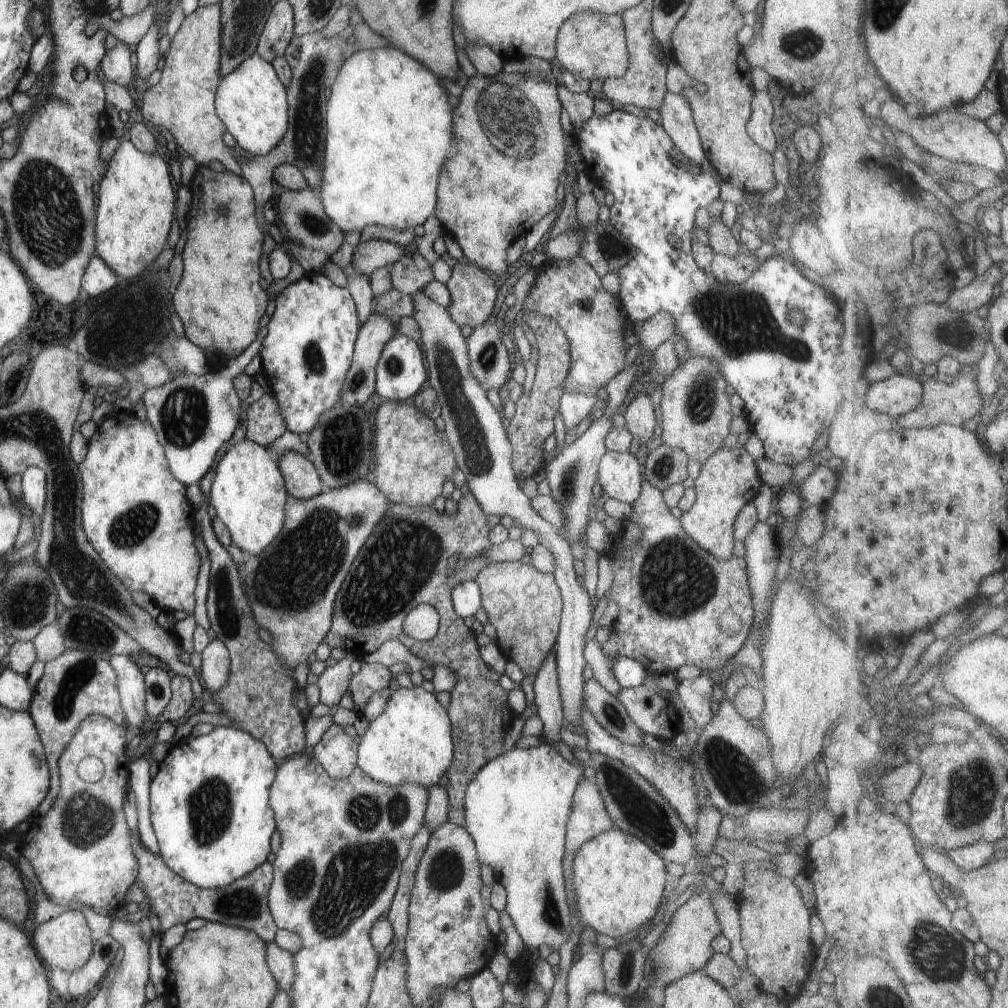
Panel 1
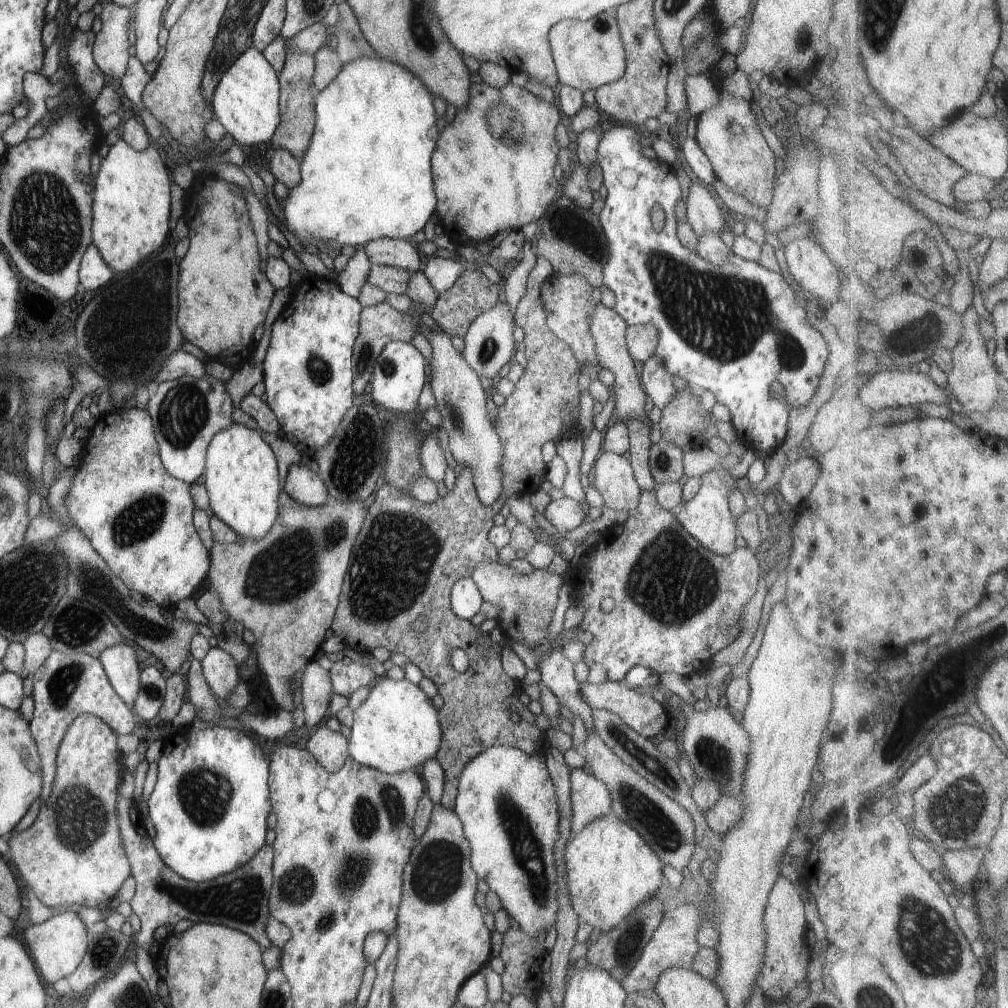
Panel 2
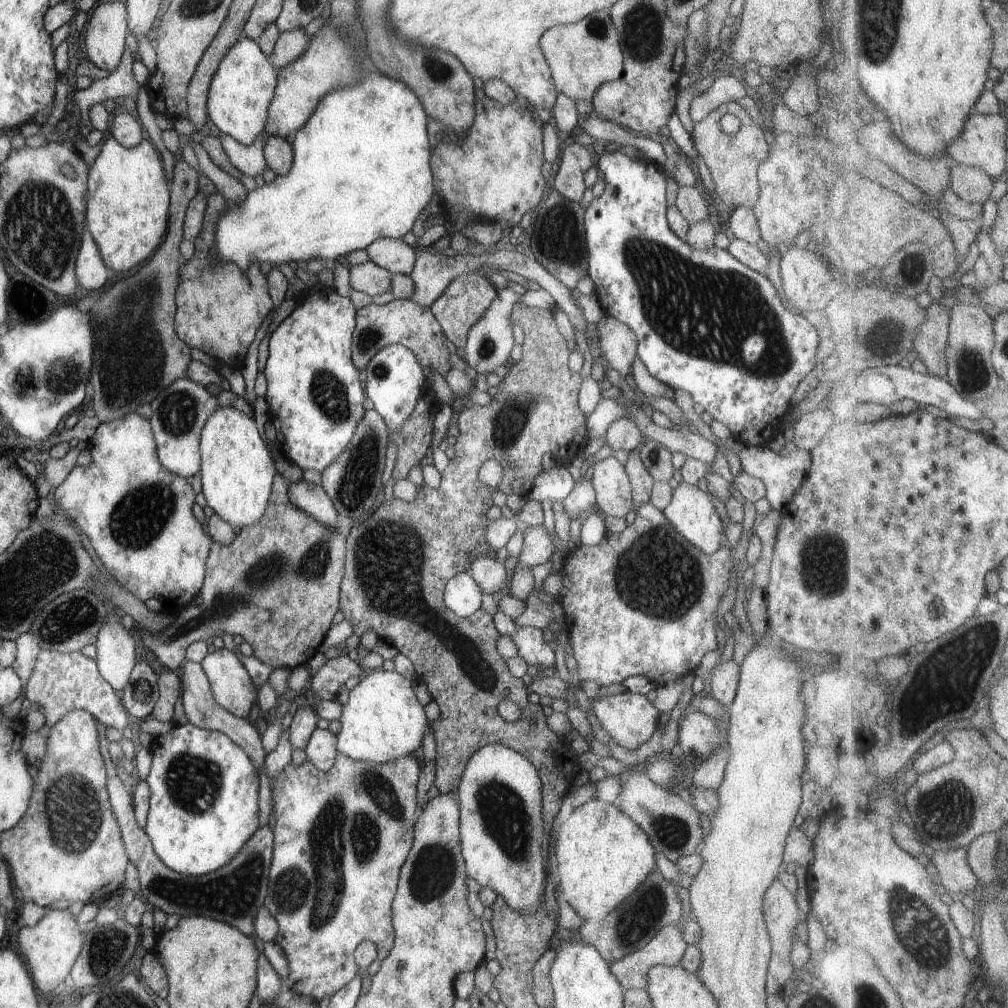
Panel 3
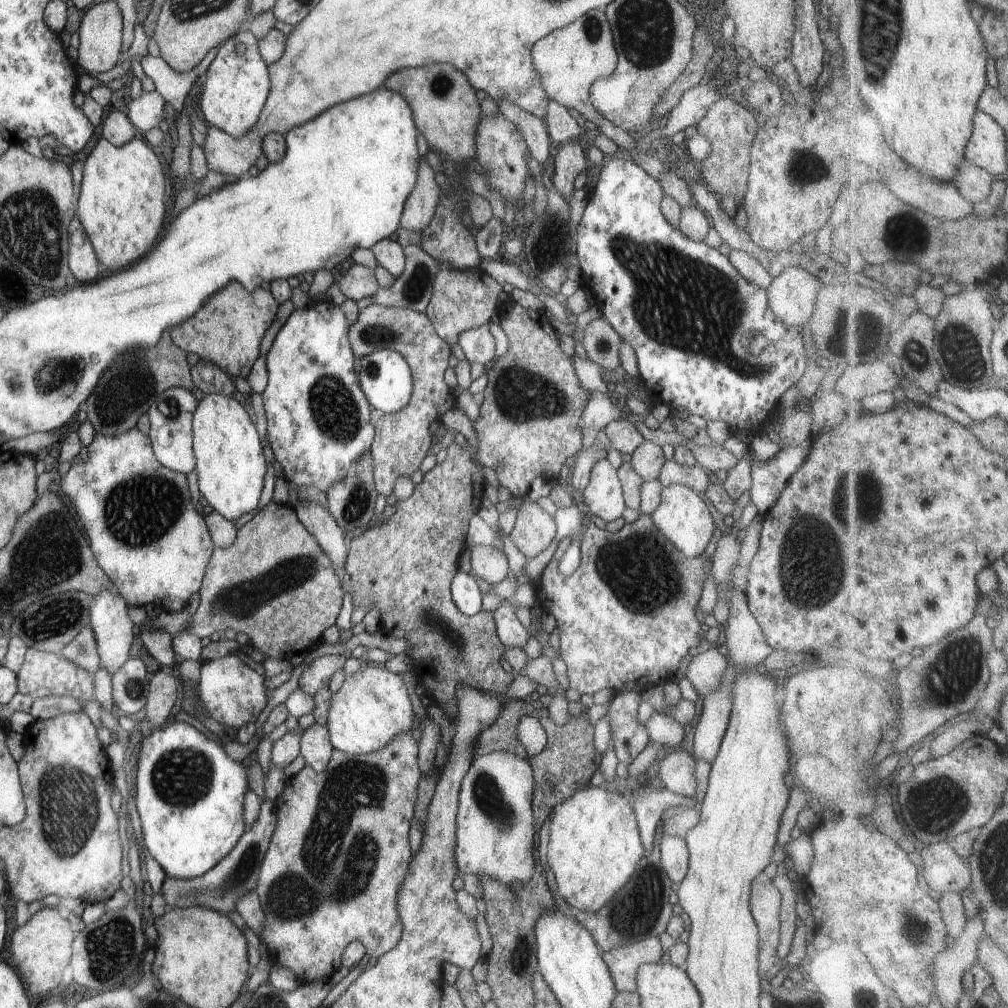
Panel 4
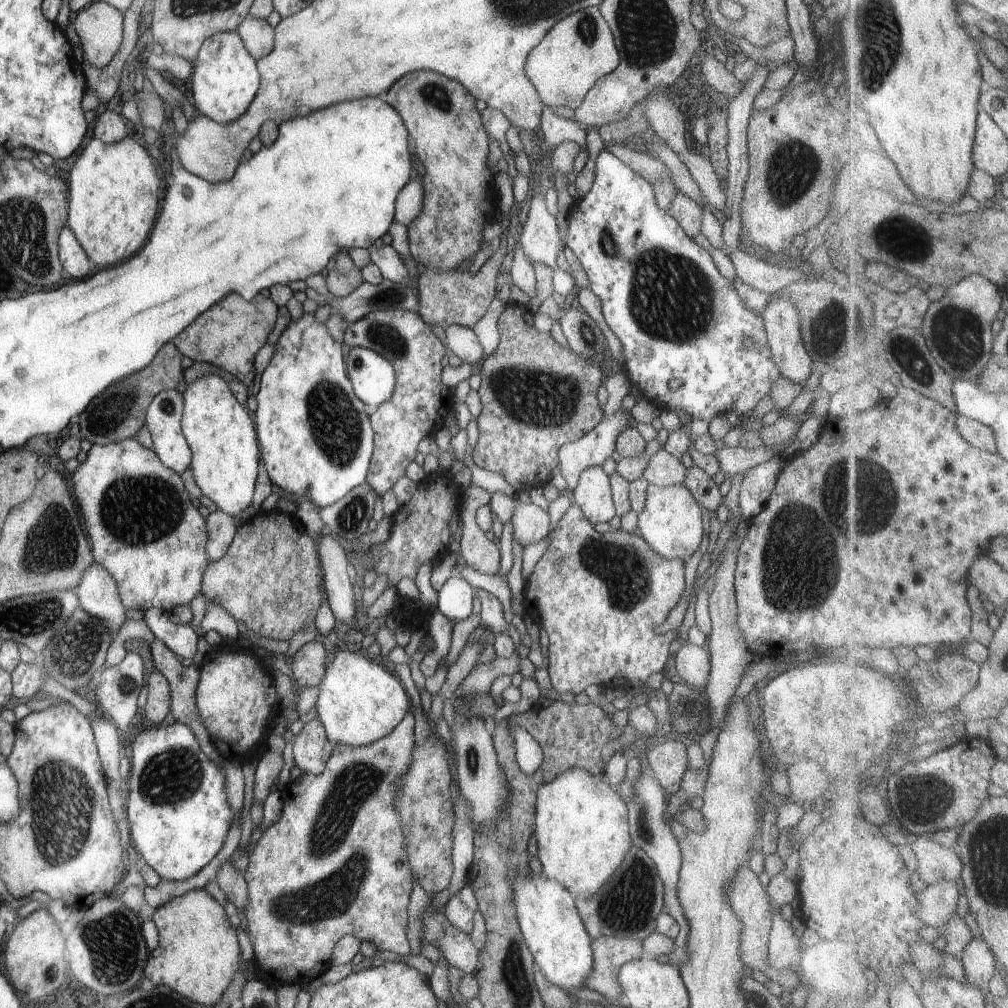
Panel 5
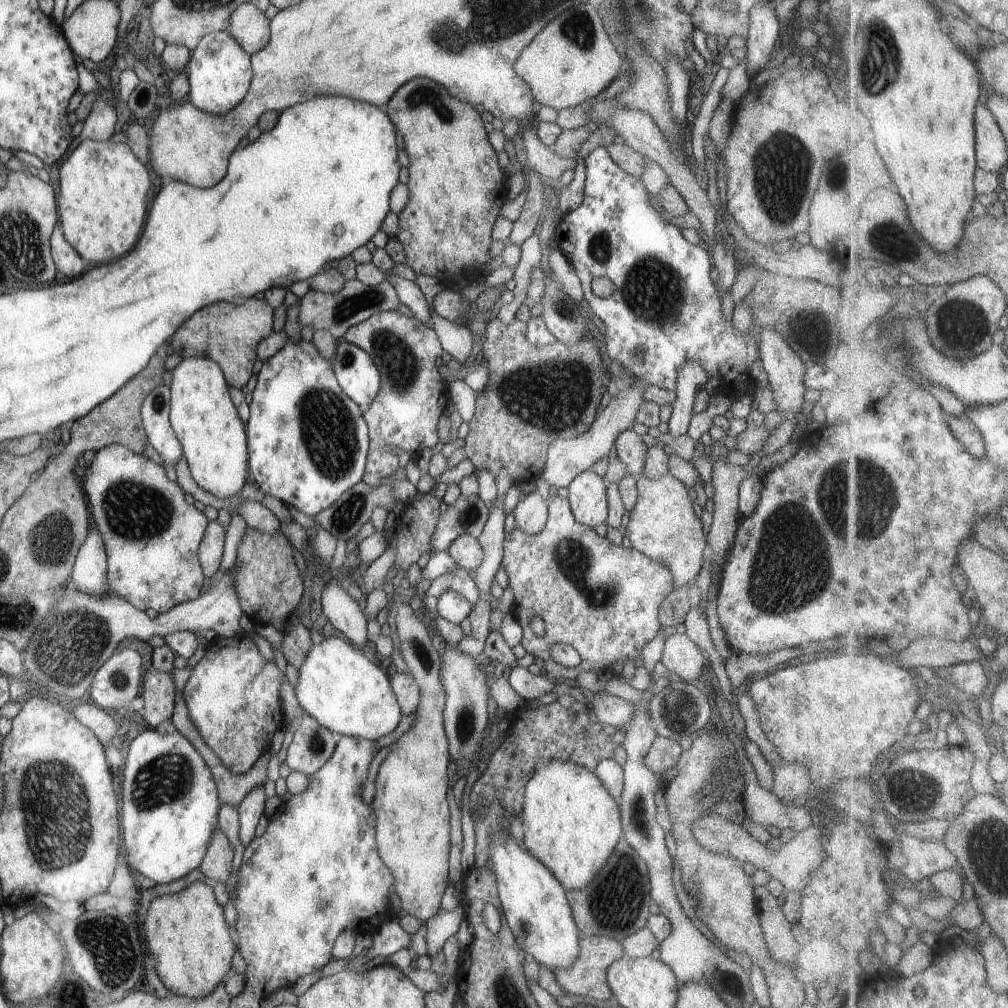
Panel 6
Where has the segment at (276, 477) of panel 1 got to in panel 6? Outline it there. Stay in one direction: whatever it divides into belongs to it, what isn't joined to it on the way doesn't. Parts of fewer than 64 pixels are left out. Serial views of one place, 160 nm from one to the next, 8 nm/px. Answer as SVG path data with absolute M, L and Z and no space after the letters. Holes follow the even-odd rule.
M189 357L170 372L168 419L181 443L191 478L214 497L224 499L239 494L249 479L245 424L231 402L220 366L208 357Z

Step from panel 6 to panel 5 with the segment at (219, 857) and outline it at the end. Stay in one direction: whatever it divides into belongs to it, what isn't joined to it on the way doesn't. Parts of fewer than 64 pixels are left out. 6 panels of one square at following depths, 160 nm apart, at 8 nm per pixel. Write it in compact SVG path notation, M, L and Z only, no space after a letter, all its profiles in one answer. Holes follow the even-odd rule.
M231 858L226 859L219 867L217 874L214 876L218 887L224 892L227 902L244 910L248 903L248 888L241 871L238 871L230 862Z

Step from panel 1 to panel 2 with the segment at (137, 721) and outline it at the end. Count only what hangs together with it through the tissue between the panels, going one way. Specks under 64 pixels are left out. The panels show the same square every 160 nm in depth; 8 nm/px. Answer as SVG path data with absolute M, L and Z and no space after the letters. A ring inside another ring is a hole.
M121 642L102 650L98 659L113 690L131 708L139 692L140 670L135 652Z

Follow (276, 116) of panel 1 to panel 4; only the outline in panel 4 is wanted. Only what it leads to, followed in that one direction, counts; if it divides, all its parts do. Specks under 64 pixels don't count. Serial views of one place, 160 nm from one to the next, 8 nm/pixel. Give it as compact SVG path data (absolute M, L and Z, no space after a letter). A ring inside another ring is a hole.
M245 29L221 42L199 84L199 108L209 125L241 138L257 120L269 91L267 68L259 57L255 38Z

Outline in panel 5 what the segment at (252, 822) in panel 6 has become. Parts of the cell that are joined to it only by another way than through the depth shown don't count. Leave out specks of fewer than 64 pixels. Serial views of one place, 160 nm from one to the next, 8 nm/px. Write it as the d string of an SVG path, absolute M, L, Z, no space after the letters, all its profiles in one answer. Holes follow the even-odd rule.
M267 749L259 758L254 772L253 801L263 802L269 792L274 789L277 775L281 770L282 759L277 751Z

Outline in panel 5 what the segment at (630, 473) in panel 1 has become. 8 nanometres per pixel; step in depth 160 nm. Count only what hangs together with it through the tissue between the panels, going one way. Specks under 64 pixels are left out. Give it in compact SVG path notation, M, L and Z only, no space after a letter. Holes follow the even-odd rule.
M593 465L583 470L572 493L574 504L591 524L608 522L615 515L609 477L601 469L601 465Z

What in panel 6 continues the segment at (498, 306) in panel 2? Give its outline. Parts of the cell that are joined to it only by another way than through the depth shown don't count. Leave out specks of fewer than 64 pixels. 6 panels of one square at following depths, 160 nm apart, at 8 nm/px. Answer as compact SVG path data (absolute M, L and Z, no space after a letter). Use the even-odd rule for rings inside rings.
M433 311L430 312L429 318L431 323L426 325L435 330L443 350L456 361L465 362L471 352L472 343L471 333L466 324L454 325L451 322L442 321L440 316Z

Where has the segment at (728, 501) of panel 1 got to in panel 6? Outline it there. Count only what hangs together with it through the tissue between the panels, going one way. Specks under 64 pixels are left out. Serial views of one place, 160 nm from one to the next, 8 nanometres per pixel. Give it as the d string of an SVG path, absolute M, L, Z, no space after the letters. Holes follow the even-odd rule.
M638 475L636 480L637 498L633 508L626 512L623 533L630 546L642 555L661 563L673 577L673 589L694 581L699 572L703 554L707 553L705 538L706 519L695 517L692 492L671 475L657 479Z

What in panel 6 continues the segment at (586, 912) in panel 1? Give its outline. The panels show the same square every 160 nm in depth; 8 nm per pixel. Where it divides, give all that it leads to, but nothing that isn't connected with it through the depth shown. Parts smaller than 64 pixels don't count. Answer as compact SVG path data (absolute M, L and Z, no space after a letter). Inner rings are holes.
M550 760L537 766L524 786L519 818L525 850L546 866L565 890L583 888L623 834L616 800L588 768L569 761Z

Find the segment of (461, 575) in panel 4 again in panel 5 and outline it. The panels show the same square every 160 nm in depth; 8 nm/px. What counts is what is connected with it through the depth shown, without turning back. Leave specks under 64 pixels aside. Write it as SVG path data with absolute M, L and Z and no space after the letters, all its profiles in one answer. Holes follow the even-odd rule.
M450 576L437 593L437 609L450 622L463 620L471 614L473 587L464 578Z

